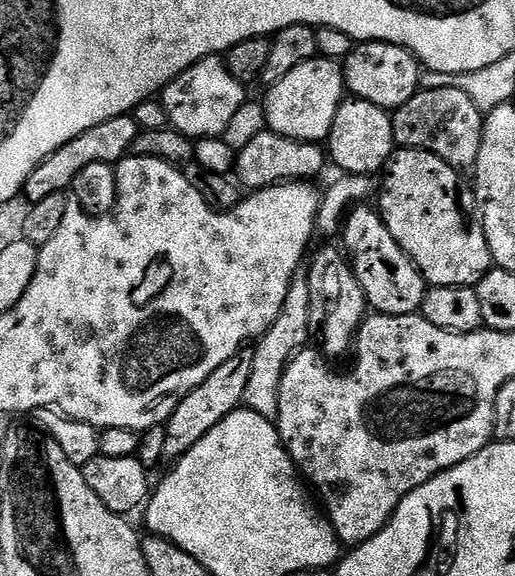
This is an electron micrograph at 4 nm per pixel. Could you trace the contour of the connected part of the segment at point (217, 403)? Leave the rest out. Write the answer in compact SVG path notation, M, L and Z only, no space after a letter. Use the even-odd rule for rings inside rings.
M242 348L238 354L231 356L231 360L219 364L219 368L215 368L215 372L211 372L203 384L196 386L178 404L169 421L164 423L167 432L166 459L176 460L184 456L191 448L195 448L195 444L199 444L199 440L203 440L203 436L207 436L207 432L211 432L211 428L215 428L215 424L219 424L219 420L223 420L244 403L247 380L251 380L252 363L252 349Z

